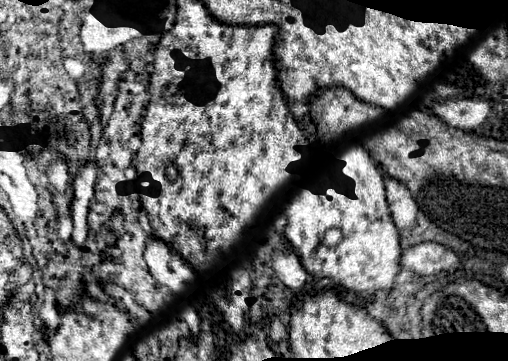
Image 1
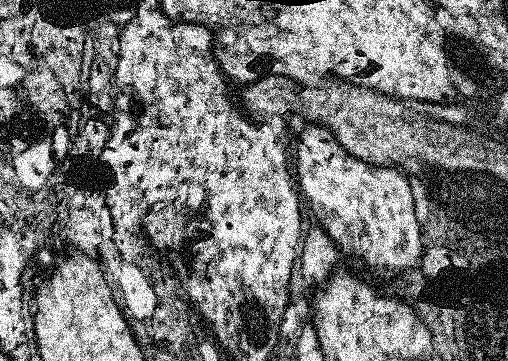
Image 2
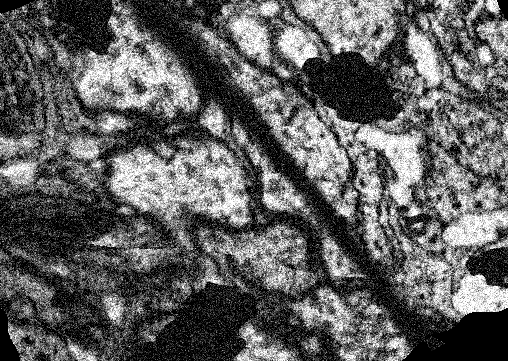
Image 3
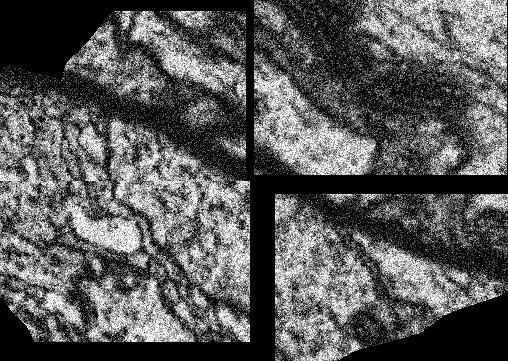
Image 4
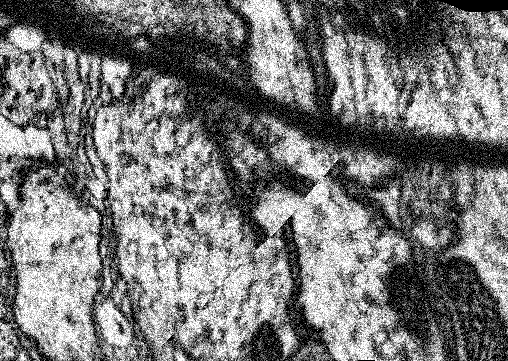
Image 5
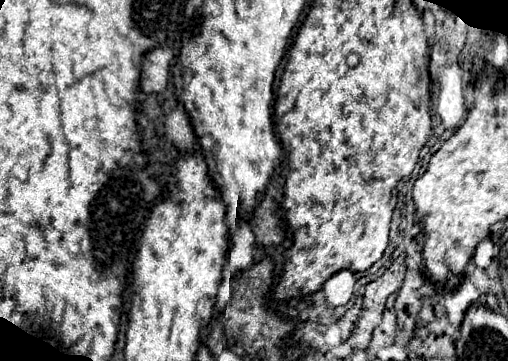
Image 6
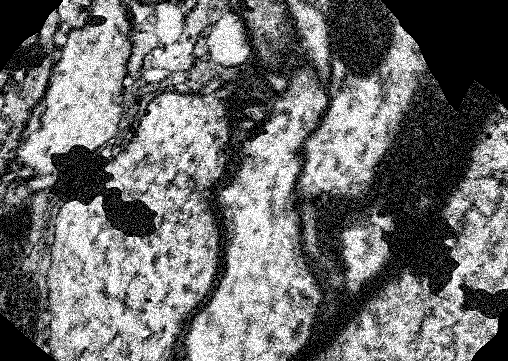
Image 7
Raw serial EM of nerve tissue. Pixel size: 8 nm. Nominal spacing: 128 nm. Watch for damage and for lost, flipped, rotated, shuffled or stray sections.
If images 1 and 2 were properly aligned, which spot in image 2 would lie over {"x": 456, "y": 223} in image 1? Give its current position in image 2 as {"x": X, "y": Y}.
{"x": 490, "y": 231}

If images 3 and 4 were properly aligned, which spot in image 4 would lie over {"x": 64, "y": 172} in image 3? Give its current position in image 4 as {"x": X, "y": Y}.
{"x": 428, "y": 155}

